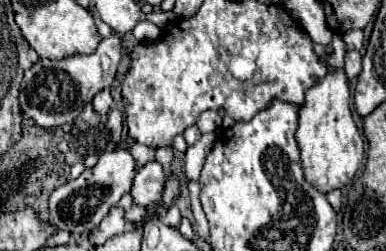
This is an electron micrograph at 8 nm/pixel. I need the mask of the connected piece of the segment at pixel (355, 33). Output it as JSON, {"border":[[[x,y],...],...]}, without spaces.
{"border":[[[350,30],[350,32],[342,34],[342,38],[348,42],[348,44],[346,44],[346,46],[348,46],[348,50],[352,50],[352,48],[360,50],[360,48],[362,48],[362,40],[364,40],[362,30]]]}

